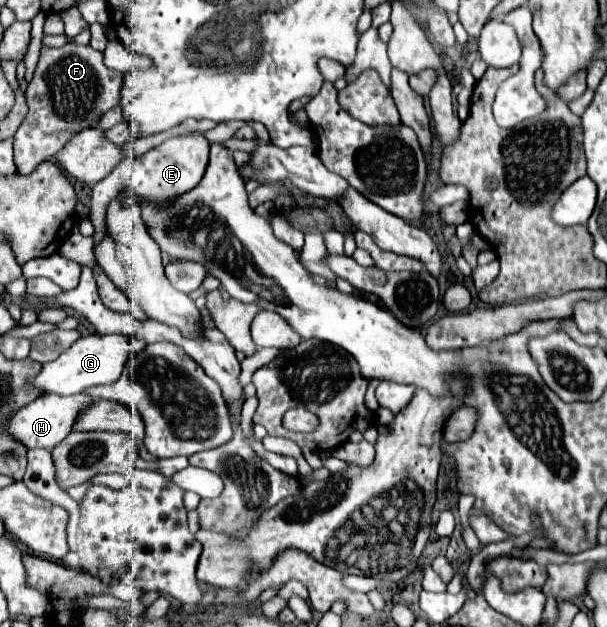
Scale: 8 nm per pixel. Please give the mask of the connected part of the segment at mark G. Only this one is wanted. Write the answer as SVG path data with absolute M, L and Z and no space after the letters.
M91 334L79 338L69 350L65 350L57 360L43 364L43 370L37 378L33 378L33 384L41 388L47 394L77 394L85 388L99 386L99 384L111 384L121 376L121 370L125 368L125 362L131 354L145 350L147 342L137 336L125 336L125 334Z

